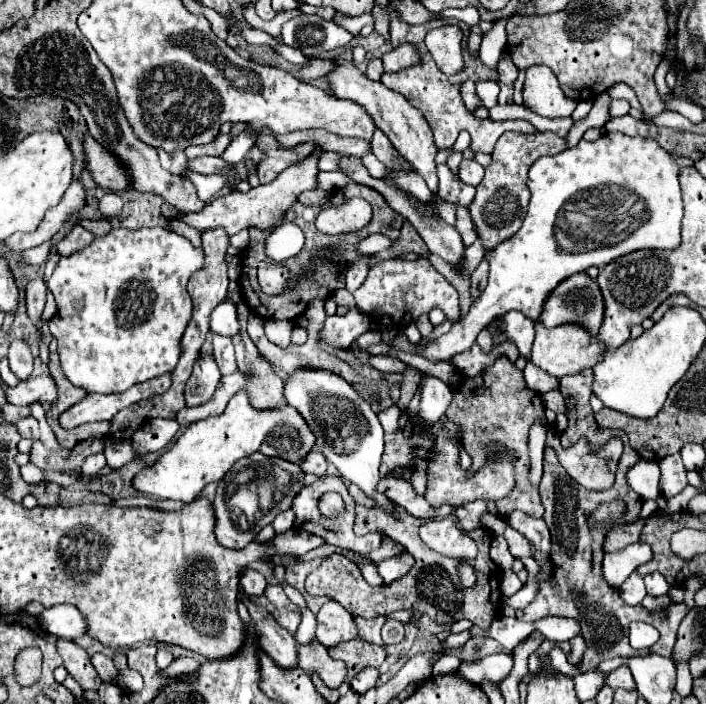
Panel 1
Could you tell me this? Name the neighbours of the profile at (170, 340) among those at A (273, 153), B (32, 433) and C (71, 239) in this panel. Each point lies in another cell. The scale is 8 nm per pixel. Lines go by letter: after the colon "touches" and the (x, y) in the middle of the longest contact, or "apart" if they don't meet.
A: apart
B: apart
C: touches (80, 249)

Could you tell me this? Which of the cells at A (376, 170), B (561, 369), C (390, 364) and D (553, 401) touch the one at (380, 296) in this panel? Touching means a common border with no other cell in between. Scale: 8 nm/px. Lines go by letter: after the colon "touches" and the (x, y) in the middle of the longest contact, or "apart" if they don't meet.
A: apart
B: apart
C: apart
D: apart

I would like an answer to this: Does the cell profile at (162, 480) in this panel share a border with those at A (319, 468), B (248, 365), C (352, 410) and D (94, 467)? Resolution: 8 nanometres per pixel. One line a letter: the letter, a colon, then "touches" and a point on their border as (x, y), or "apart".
A: touches (306, 455)
B: touches (259, 409)
C: touches (303, 421)
D: apart

